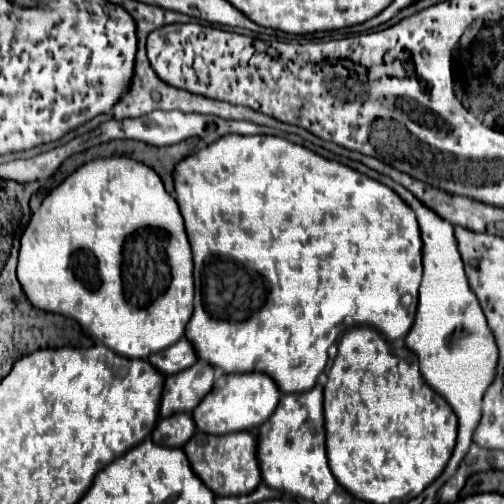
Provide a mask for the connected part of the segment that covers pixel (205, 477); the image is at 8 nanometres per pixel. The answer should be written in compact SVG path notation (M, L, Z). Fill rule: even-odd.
M198 430L184 446L184 452L192 464L192 470L216 496L248 494L256 490L256 486L262 482L258 462L258 432L244 430L240 434L224 434L216 438Z

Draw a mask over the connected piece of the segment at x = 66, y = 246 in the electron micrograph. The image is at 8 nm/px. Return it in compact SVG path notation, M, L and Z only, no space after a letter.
M110 156L110 158L96 158L86 164L82 164L78 170L74 170L60 186L56 186L40 204L40 208L34 212L30 224L26 226L22 240L20 240L20 256L18 256L18 282L24 290L24 296L32 306L44 312L60 314L64 318L76 320L84 334L90 334L104 342L110 350L114 350L120 356L126 358L148 358L154 352L160 352L174 342L178 342L184 336L186 324L194 310L194 262L192 262L192 250L188 242L188 234L184 228L182 214L178 210L178 202L166 192L162 178L154 172L154 168L128 158L128 156Z

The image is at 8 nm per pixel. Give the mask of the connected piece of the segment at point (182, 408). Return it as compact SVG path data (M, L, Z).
M198 360L188 370L166 376L160 416L168 418L174 412L192 414L192 410L200 404L200 398L204 398L204 394L212 390L212 384L214 384L214 368L206 360Z

